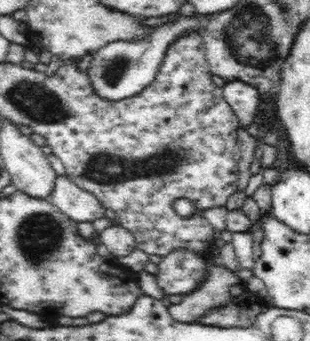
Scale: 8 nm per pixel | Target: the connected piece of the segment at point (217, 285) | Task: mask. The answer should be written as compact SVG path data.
M211 264L202 286L183 296L179 304L168 308L171 317L176 322L196 323L212 309L226 306L231 297L229 287L246 284L236 273L224 265Z

